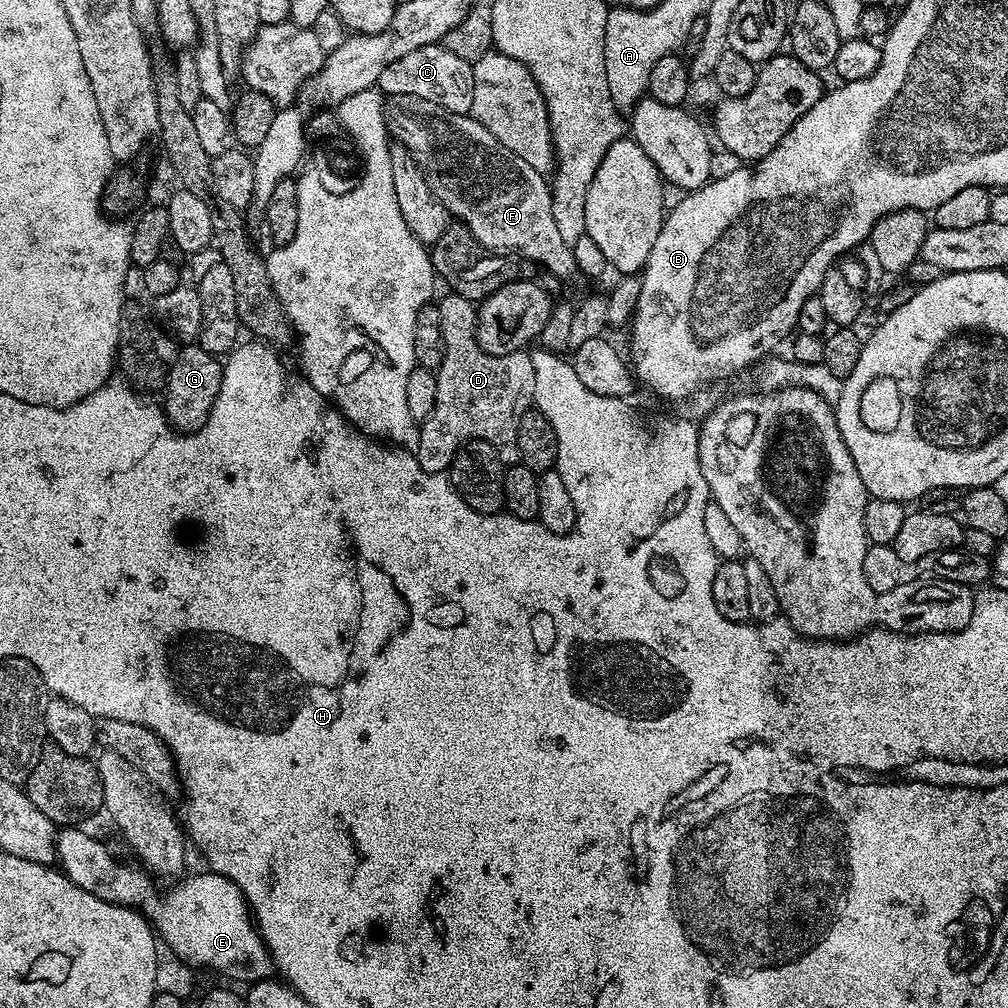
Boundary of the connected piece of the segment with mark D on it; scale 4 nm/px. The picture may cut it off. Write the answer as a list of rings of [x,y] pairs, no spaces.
[[[455,294],[438,300],[442,318],[442,362],[435,369],[438,398],[430,418],[420,424],[416,461],[427,472],[447,473],[456,451],[469,440],[485,440],[494,446],[505,466],[520,463],[518,426],[534,404],[532,356],[521,350],[510,354],[486,354],[476,341],[477,305]]]

